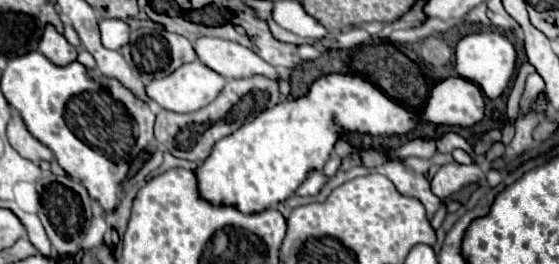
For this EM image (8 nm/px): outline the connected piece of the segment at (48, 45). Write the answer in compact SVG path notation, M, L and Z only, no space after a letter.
M46 26L44 36L42 36L40 44L38 44L38 50L40 50L50 62L54 62L56 66L68 66L68 64L72 64L72 62L76 60L76 56L78 56L76 48L74 48L72 44L68 44L68 40L66 40L62 34L58 34L58 32L54 30L54 26Z

